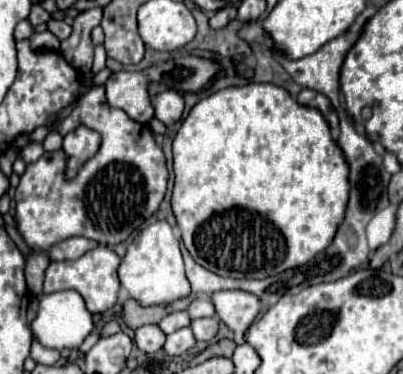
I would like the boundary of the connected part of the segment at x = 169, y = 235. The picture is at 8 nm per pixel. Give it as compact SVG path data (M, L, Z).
M155 221L153 225L139 231L139 235L127 247L121 265L119 265L119 279L123 289L129 291L133 299L139 299L143 305L159 305L159 303L173 303L183 299L191 293L191 287L185 277L183 257L179 249L179 241L173 235L173 229L167 221Z

